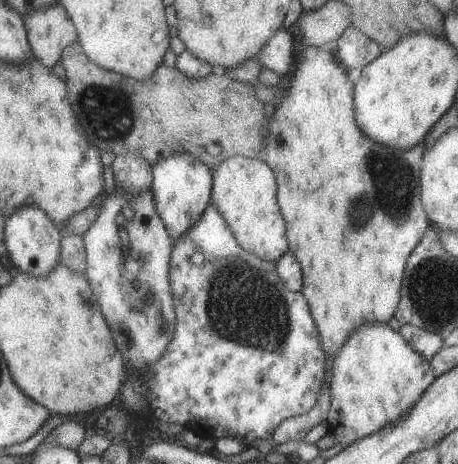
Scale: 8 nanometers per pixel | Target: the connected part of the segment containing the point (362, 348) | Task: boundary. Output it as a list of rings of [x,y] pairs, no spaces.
[[[366,322],[360,324],[352,336],[342,344],[338,354],[334,357],[331,381],[331,405],[328,418],[326,418],[329,430],[334,434],[337,444],[342,447],[352,444],[355,440],[366,438],[370,434],[380,432],[388,423],[396,422],[408,412],[422,394],[436,380],[436,375],[429,360],[418,354],[412,345],[404,340],[404,337],[388,324],[378,322]]]

